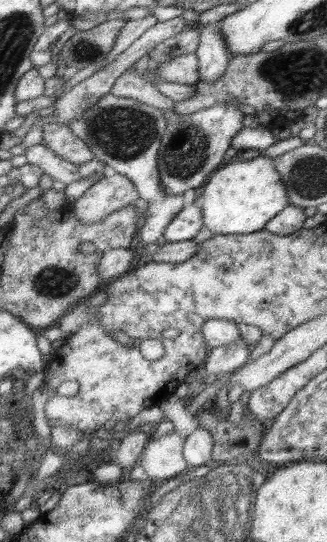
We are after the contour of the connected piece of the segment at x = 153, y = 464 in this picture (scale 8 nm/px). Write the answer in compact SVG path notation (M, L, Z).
M176 431L160 438L150 437L137 462L144 471L144 478L161 483L188 471L182 455L184 442L185 438Z

